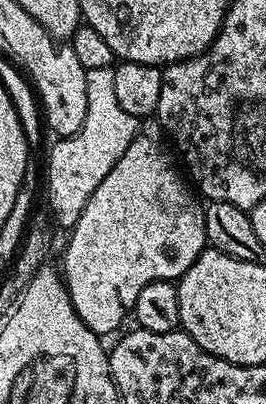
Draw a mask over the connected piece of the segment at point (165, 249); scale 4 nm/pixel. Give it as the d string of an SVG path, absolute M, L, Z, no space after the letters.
M143 122L132 145L124 149L124 157L120 157L120 161L112 165L112 173L108 173L108 177L104 177L104 181L96 185L96 193L88 197L76 225L69 228L70 240L62 251L60 274L66 280L66 288L76 313L82 318L84 325L88 325L88 329L92 329L99 337L112 334L128 319L144 285L161 279L181 279L182 274L196 261L196 257L207 250L206 213L203 204L198 204L199 196L184 178L180 167L178 172L173 157L166 152L165 142L167 140L161 123Z

